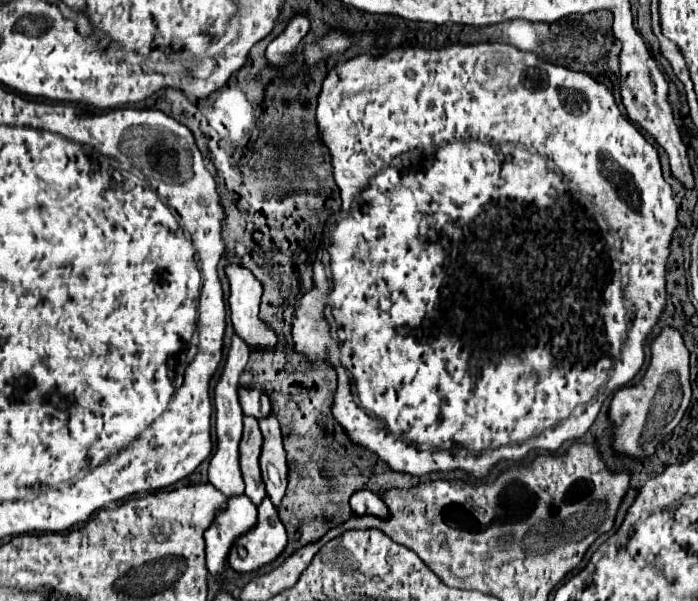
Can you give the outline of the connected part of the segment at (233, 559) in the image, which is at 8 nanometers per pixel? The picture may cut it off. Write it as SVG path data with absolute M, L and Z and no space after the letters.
M269 497L259 505L259 521L257 525L237 539L235 547L245 547L247 557L241 559L233 549L229 555L229 565L237 573L253 573L263 565L273 563L287 545L285 527L277 515L277 509L271 505Z

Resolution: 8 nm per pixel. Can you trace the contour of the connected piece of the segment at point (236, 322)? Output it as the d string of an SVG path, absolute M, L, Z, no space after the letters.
M229 265L227 267L227 277L231 283L231 297L229 297L229 309L231 309L231 321L235 327L235 333L251 347L251 349L271 349L277 345L277 335L271 325L263 323L257 313L259 313L259 299L263 293L261 283L253 277L251 271L239 265Z

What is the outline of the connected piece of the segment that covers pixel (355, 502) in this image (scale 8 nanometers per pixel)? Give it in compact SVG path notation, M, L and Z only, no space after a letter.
M357 491L351 497L351 509L355 511L355 515L375 515L381 519L387 519L389 515L387 505L381 501L381 497L371 491Z

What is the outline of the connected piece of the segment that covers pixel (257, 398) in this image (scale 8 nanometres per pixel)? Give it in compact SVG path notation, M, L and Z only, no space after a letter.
M241 387L239 401L241 401L241 407L243 407L245 415L251 415L255 419L263 419L263 417L271 415L269 397L263 395L259 389L243 389Z

